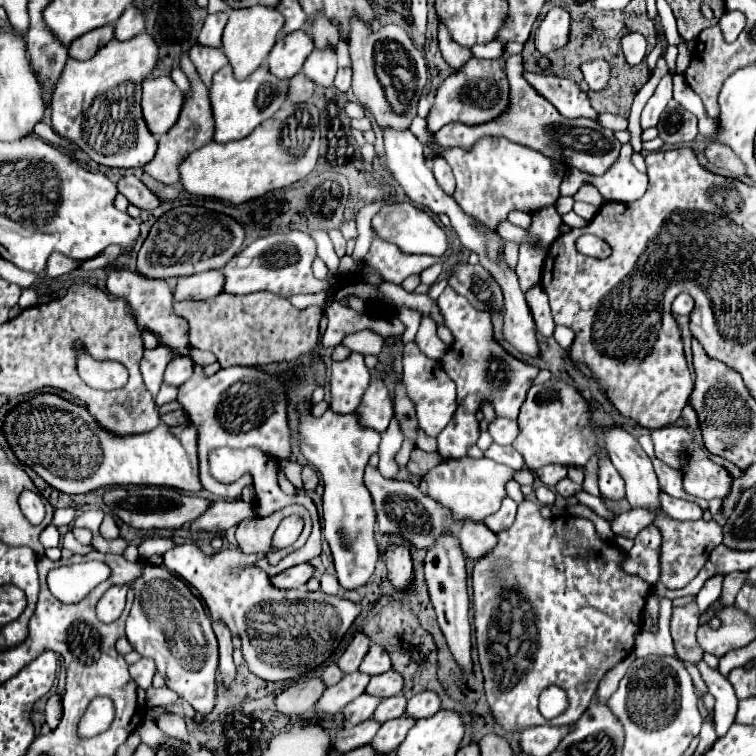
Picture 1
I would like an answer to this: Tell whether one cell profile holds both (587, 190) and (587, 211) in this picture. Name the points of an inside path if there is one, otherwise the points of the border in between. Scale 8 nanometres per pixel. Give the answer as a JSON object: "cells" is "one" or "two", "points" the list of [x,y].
{"cells":"two","points":[[576,201],[591,203],[593,206],[596,206],[599,209]]}

